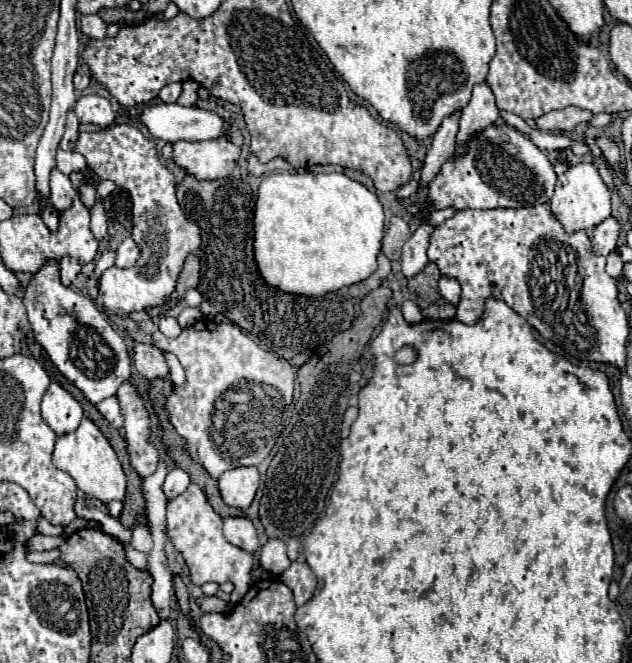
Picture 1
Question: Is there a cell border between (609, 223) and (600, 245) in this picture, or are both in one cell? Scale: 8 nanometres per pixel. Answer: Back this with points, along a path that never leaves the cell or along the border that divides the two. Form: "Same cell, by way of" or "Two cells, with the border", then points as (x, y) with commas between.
Same cell, by way of (599, 231)

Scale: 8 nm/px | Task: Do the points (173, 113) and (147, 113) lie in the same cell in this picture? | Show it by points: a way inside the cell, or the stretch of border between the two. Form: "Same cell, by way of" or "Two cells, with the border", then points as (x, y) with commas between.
Same cell, by way of (160, 115)

